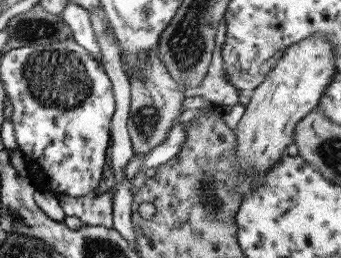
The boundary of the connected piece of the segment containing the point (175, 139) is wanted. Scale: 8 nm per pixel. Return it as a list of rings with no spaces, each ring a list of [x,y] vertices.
[[[181,124],[171,127],[166,135],[166,139],[147,151],[146,155],[134,155],[134,157],[124,166],[124,179],[131,183],[134,176],[137,176],[141,169],[157,168],[173,158],[184,143],[184,126]]]

